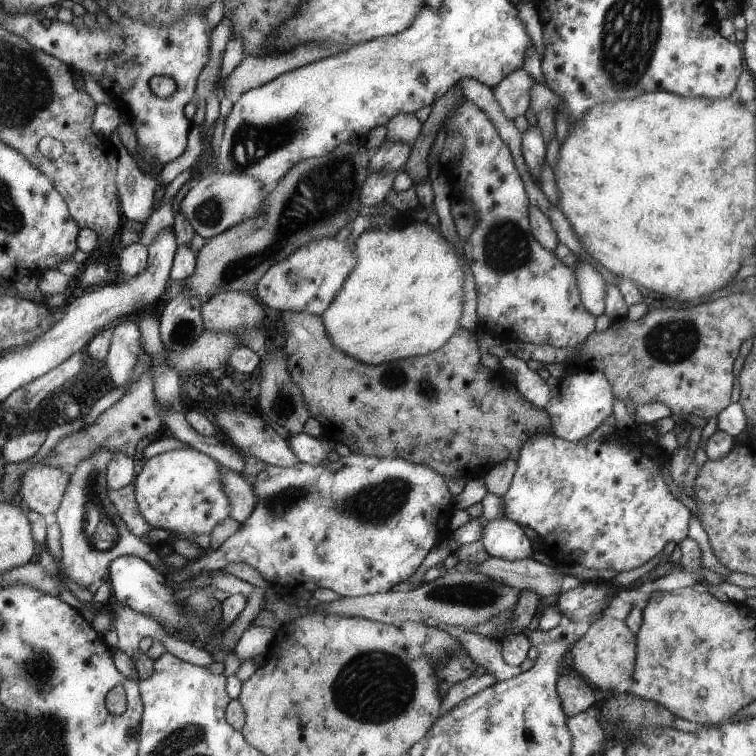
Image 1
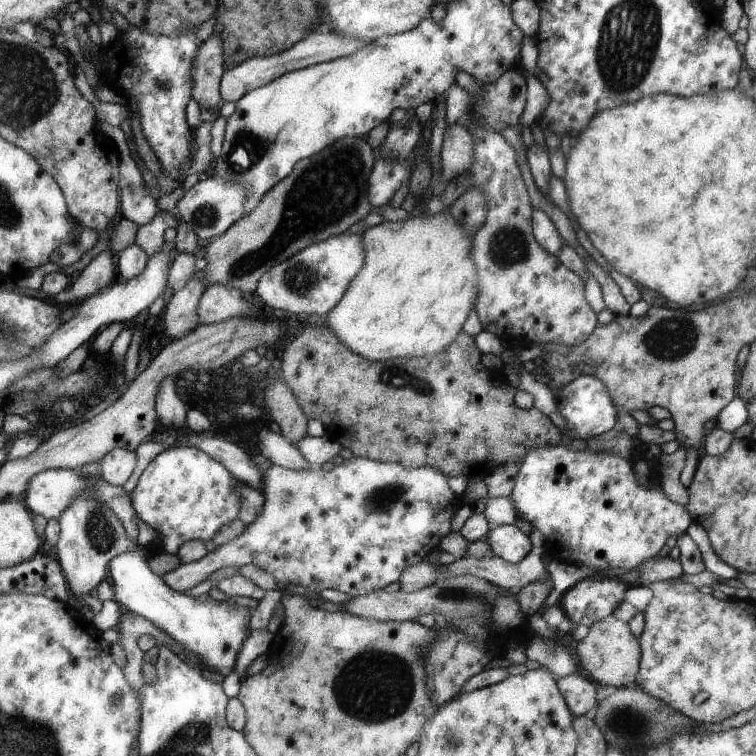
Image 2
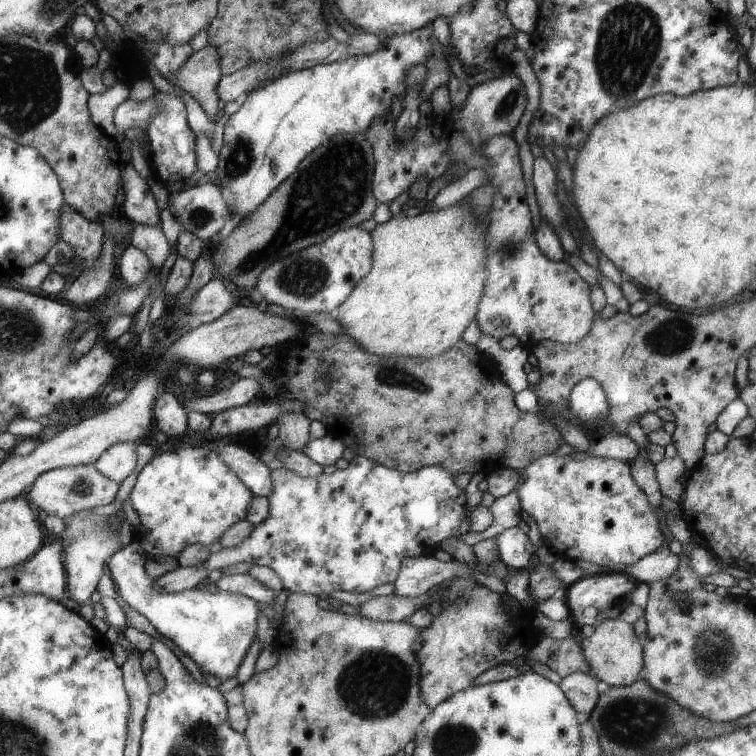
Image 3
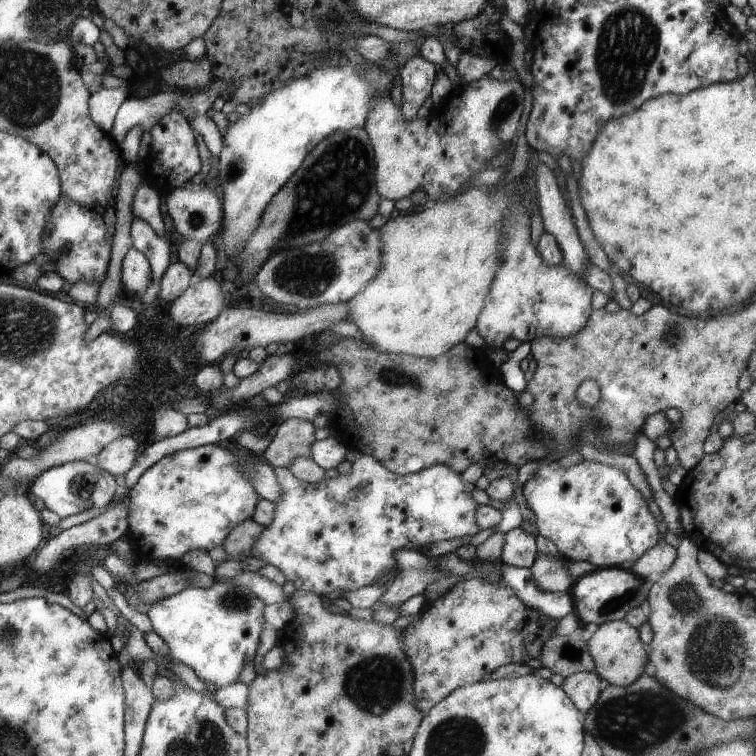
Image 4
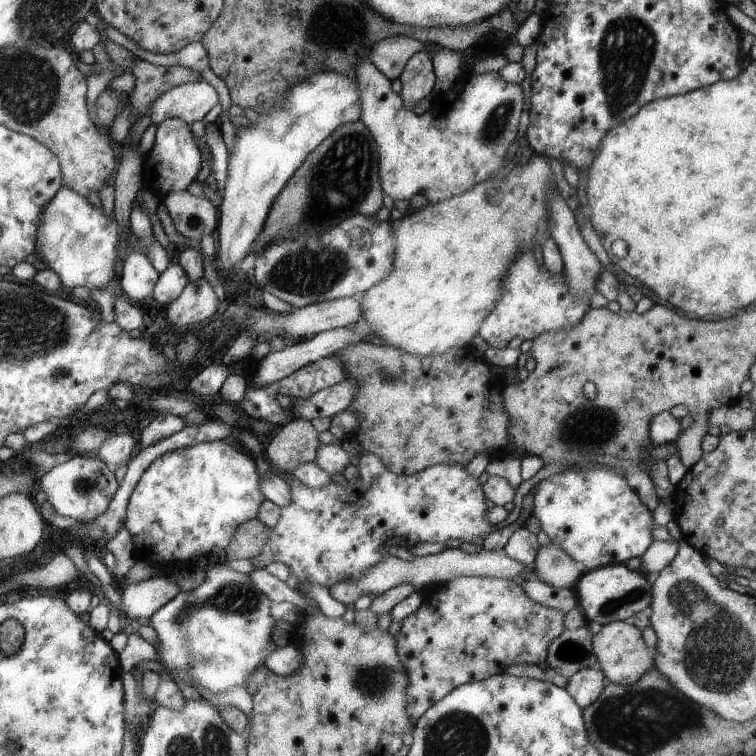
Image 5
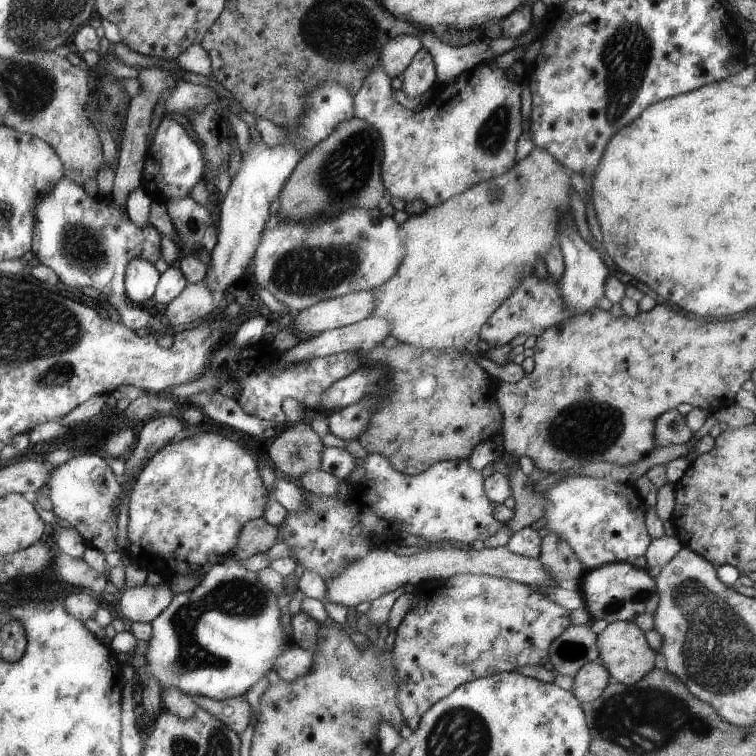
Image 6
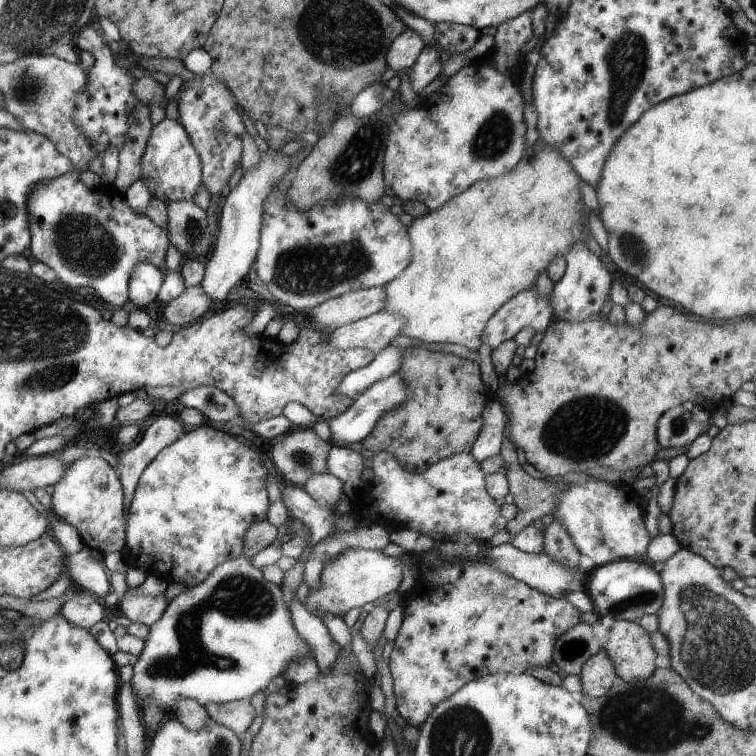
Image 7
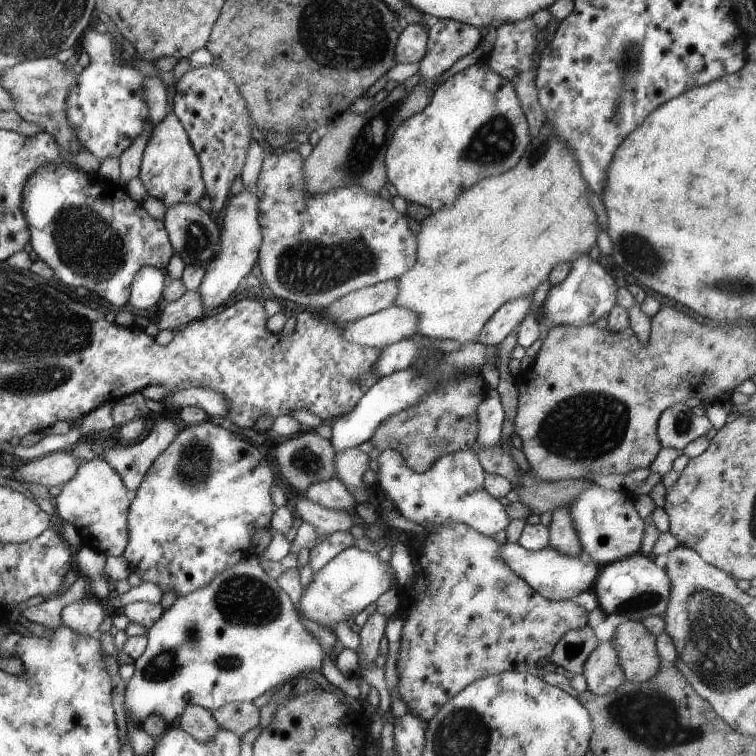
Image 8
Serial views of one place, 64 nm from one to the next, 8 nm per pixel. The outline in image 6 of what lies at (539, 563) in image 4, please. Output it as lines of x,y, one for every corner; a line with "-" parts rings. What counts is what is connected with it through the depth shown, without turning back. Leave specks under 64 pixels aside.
548,531
540,540
539,558
558,586
574,585
584,572
575,552
557,533

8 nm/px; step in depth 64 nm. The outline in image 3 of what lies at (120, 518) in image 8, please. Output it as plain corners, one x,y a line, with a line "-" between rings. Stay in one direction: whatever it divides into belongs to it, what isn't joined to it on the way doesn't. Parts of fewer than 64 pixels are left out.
93,464
89,465
75,465
70,467
59,467
49,469
42,472
31,483
30,488
25,494
30,498
31,504
35,504
36,510
43,510
45,514
51,515
64,520
69,515
73,515
77,511
85,511
94,506
109,504
115,498
119,483
111,480
109,477
103,476

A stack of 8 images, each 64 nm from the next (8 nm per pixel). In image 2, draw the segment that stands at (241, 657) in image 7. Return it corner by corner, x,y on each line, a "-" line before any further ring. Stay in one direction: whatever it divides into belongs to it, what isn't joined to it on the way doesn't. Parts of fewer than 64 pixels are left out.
127,549
109,562
113,598
124,610
146,618
185,651
193,653
202,667
213,668
224,677
233,671
236,657
243,642
250,636
247,622
251,618
249,607
237,606
229,598
216,601
207,595
189,597
169,588
162,577
149,570
147,558
137,549

